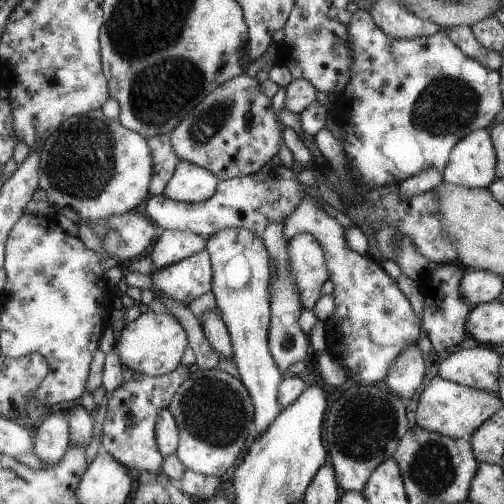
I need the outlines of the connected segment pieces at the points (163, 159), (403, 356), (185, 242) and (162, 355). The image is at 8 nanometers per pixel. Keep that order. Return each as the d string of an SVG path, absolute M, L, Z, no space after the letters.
M170 133L154 135L147 141L153 156L149 194L150 196L162 195L165 186L172 178L176 165L180 162L180 158L172 146Z
M416 343L404 347L388 366L383 380L384 388L390 388L396 396L408 400L422 384L426 367L426 356Z
M164 229L153 244L152 255L153 272L176 264L194 253L206 249L207 239L202 235L189 231Z
M142 313L136 320L125 323L117 335L119 339L113 351L120 357L121 363L137 376L157 377L173 371L181 364L181 358L188 348L187 332L170 313Z

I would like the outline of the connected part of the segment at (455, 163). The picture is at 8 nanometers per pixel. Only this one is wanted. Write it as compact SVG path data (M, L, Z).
M489 129L469 132L452 147L442 170L444 182L469 189L487 188L497 178L497 154L493 146Z

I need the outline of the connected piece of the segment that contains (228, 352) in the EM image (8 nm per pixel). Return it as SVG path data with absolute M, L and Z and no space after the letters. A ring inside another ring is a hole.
M218 308L205 311L198 318L200 318L201 330L215 351L219 353L220 358L231 357L234 360L231 336Z

